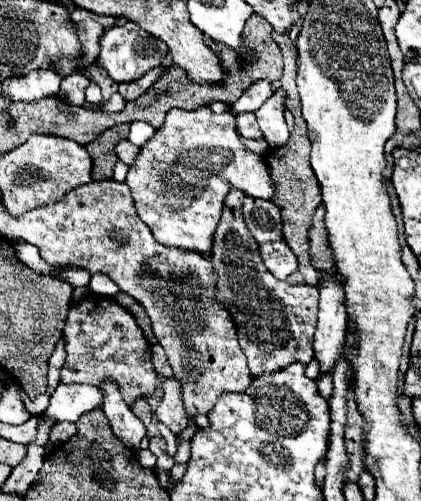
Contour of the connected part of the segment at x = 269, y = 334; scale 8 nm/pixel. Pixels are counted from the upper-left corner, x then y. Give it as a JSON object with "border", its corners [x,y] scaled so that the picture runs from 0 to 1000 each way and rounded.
{"border":[[[549,375],[534,395],[530,431],[501,495],[501,527],[515,543],[511,591],[544,619],[563,651],[572,699],[591,719],[591,743],[610,754],[629,743],[663,743],[696,723],[734,727],[743,719],[758,583],[724,563],[667,563],[629,535],[615,487],[601,479],[577,439],[577,395],[582,387],[563,375]]]}

